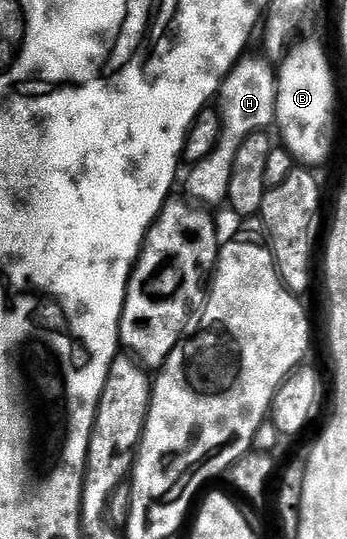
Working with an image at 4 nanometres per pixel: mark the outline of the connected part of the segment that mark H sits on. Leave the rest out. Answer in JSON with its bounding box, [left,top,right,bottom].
[183,57,277,208]

